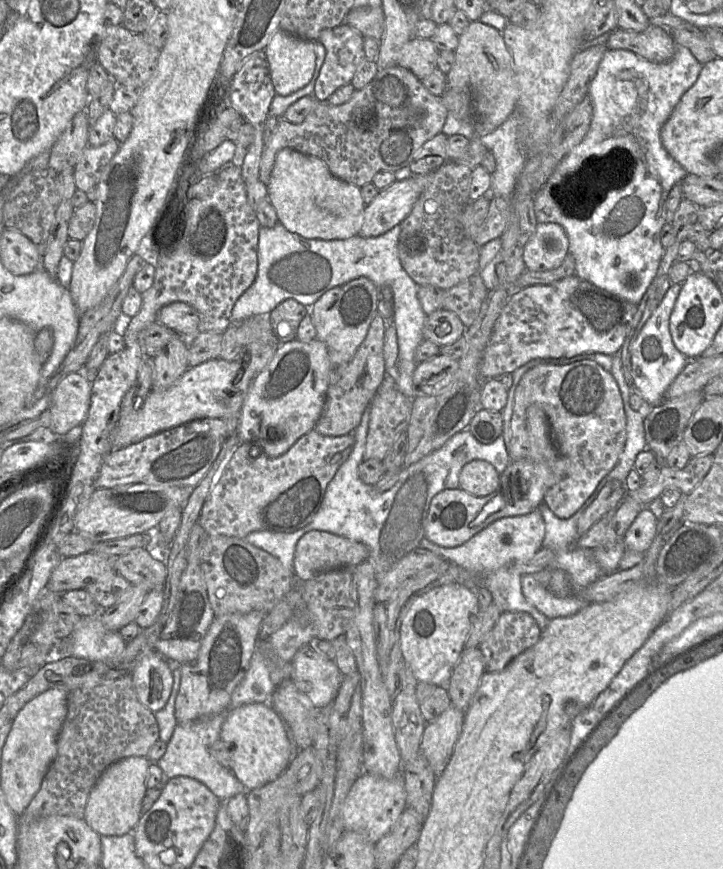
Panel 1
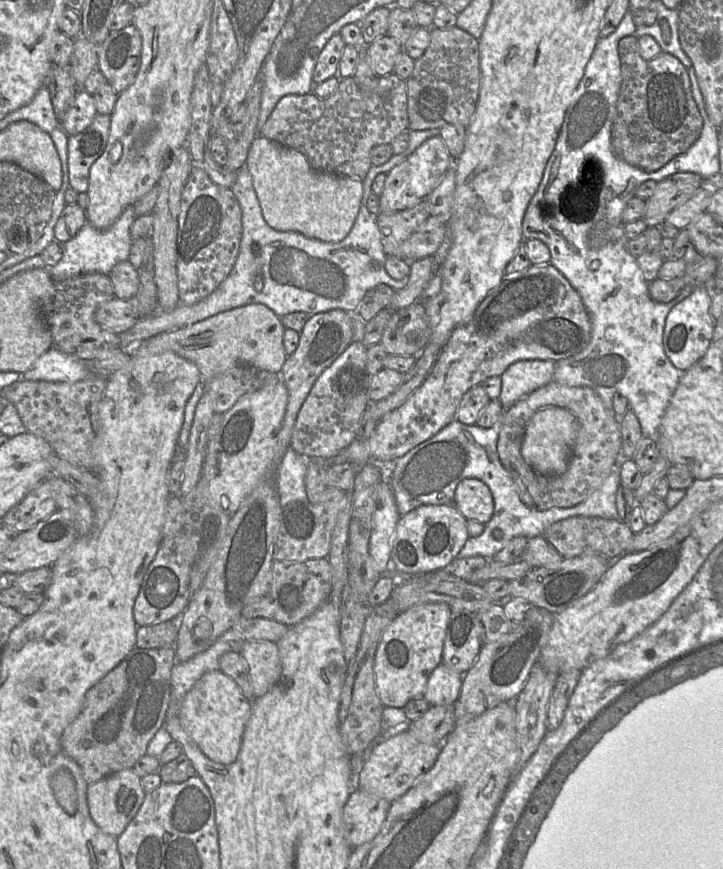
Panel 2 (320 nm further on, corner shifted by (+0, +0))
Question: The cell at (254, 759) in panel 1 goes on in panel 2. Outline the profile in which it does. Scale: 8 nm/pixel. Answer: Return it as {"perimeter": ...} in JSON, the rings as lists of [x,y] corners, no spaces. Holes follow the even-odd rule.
{"perimeter":[[[209,671],[193,685],[180,705],[179,721],[185,732],[211,760],[231,764],[239,754],[245,726],[251,716],[252,701],[248,700],[237,683],[222,671]]]}

